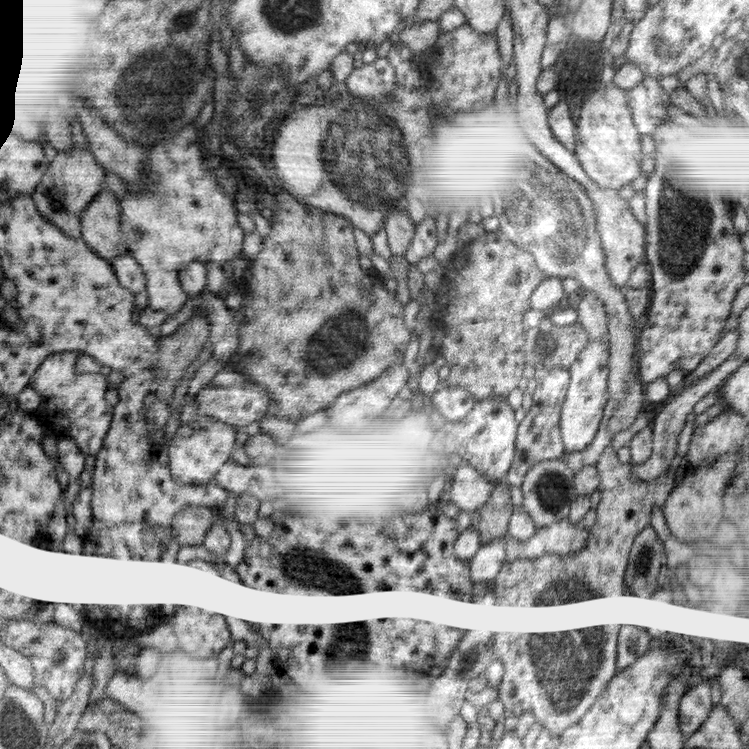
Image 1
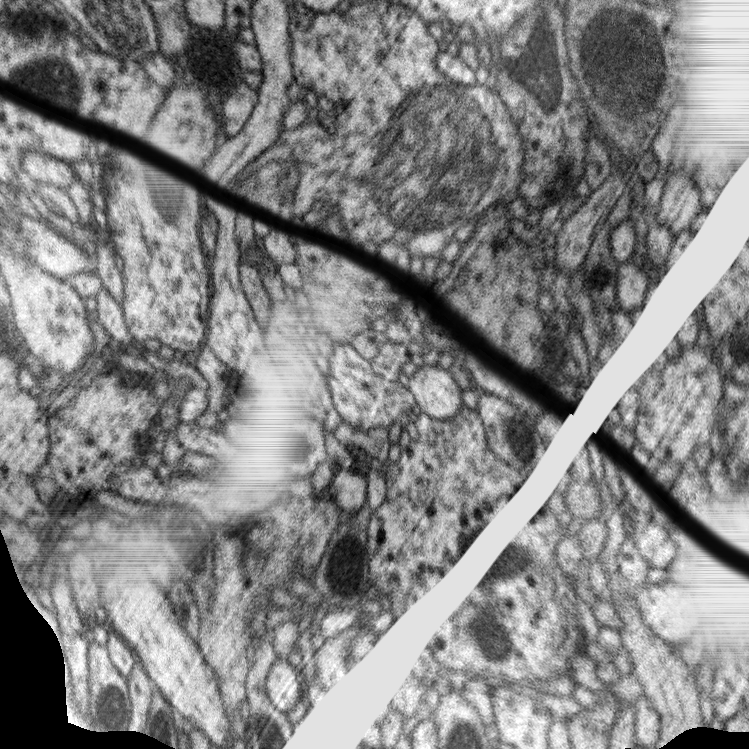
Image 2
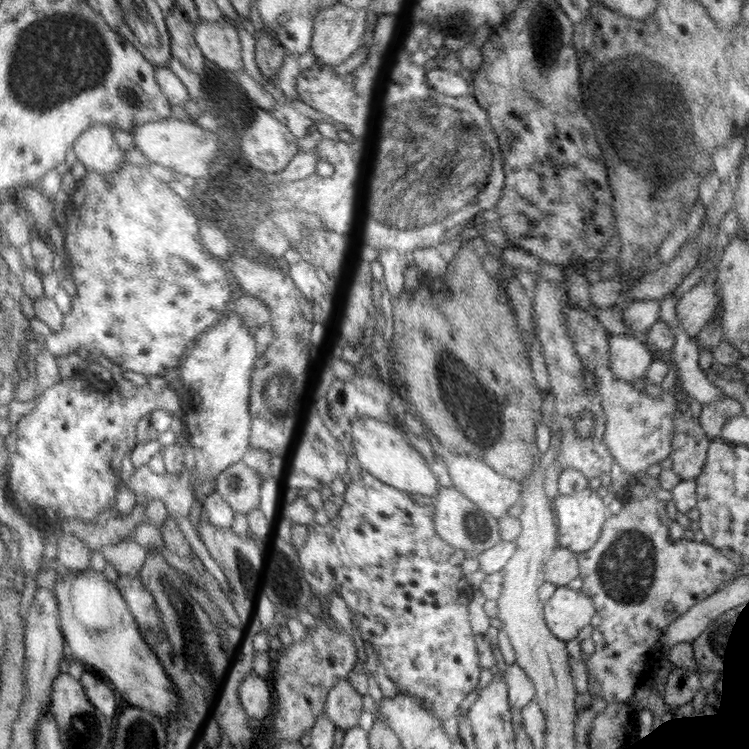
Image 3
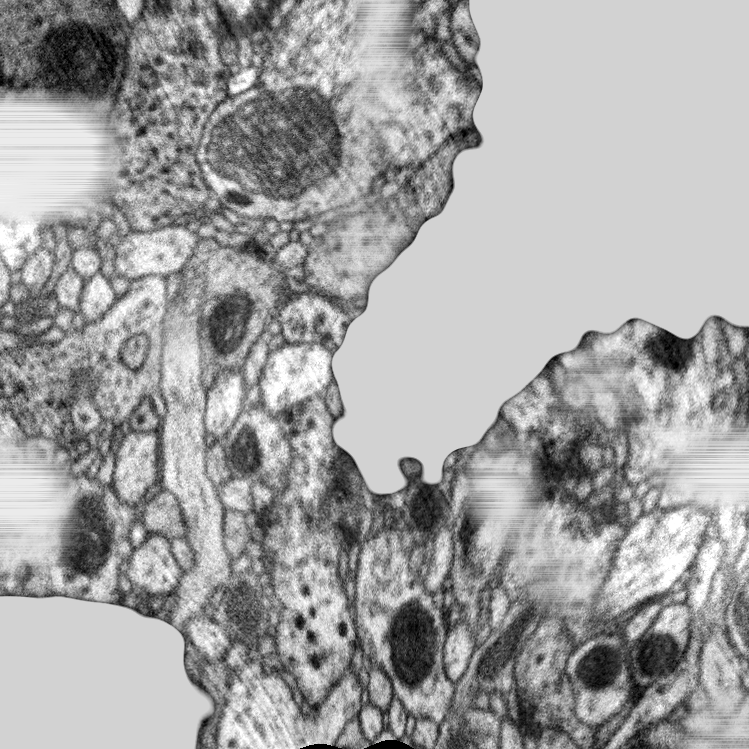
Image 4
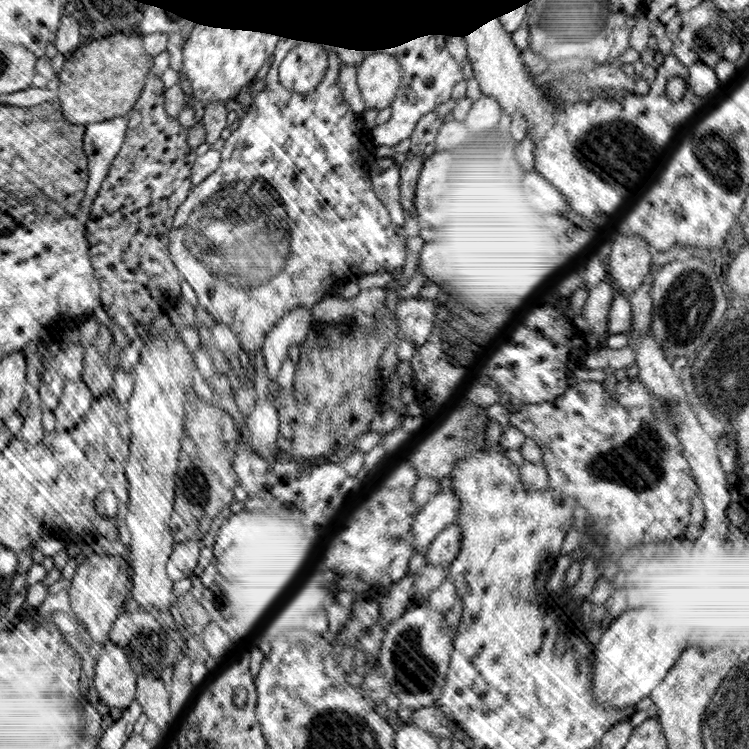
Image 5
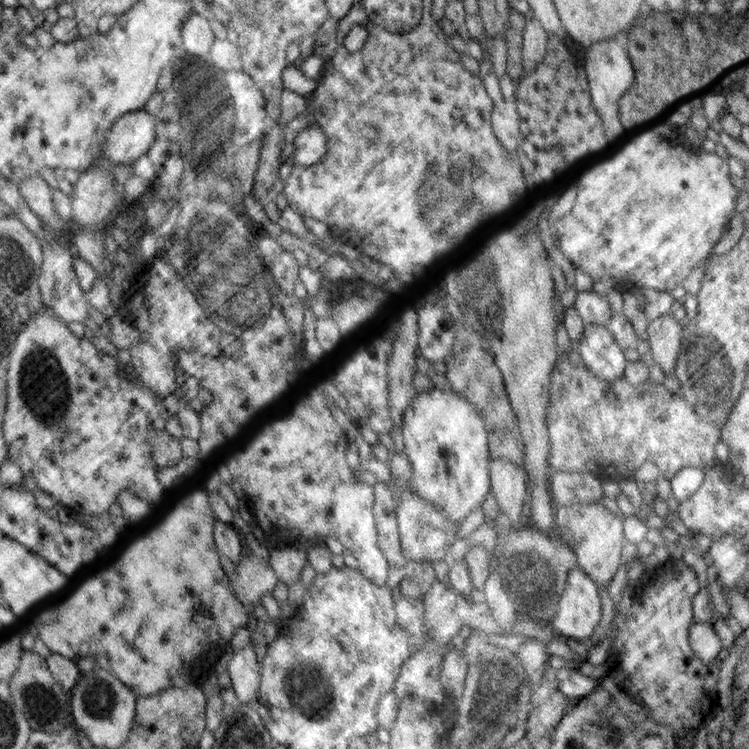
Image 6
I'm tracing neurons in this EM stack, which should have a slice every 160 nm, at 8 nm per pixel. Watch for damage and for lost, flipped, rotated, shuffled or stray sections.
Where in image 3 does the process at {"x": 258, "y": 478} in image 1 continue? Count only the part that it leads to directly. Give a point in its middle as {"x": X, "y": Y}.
{"x": 491, "y": 560}

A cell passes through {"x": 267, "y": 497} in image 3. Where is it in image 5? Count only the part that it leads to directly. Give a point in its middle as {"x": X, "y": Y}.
{"x": 435, "y": 516}

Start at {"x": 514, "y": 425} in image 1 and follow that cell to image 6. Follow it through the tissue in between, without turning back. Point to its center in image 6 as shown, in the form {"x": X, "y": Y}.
{"x": 294, "y": 477}

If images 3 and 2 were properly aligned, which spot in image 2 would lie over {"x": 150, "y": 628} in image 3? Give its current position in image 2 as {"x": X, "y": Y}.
{"x": 172, "y": 603}

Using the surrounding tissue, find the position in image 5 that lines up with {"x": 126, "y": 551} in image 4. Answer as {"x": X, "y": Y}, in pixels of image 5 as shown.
{"x": 90, "y": 665}

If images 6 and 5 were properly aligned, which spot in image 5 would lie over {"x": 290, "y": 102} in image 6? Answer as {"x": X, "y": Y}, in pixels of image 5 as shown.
{"x": 396, "y": 169}

